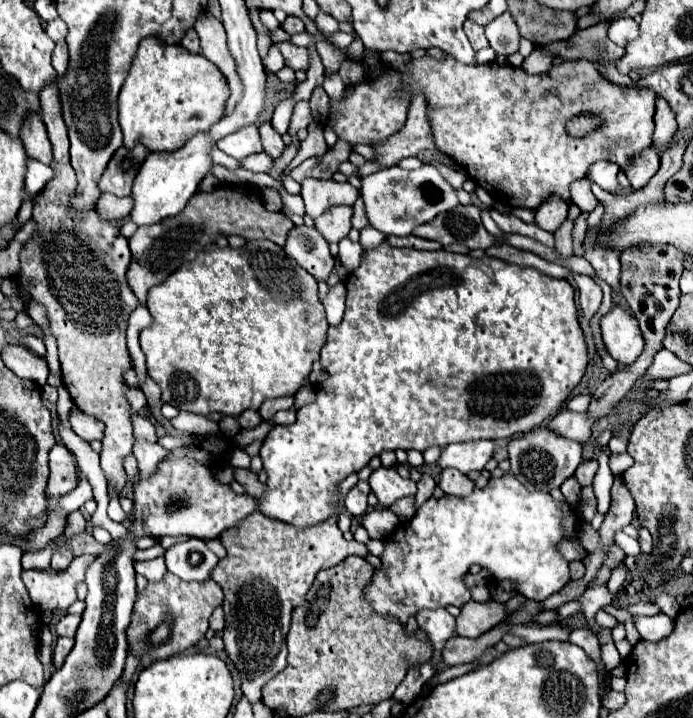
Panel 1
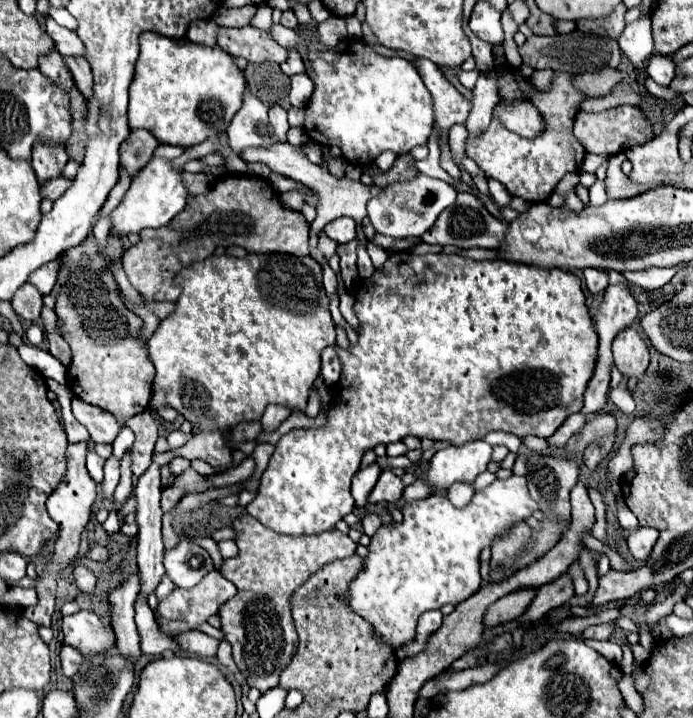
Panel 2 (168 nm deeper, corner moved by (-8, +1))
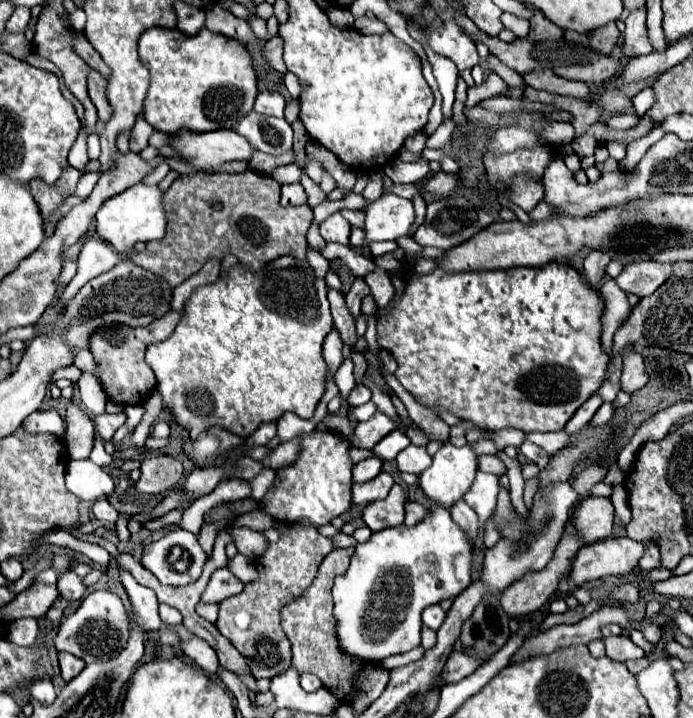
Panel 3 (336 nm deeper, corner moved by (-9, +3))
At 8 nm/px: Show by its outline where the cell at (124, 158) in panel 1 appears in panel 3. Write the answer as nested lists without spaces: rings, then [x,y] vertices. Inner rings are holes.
[[[143,115],[137,117],[133,129],[131,129],[131,139],[129,139],[129,149],[131,151],[143,151],[147,147],[149,135],[153,133],[151,125],[147,125],[147,121],[143,119]]]

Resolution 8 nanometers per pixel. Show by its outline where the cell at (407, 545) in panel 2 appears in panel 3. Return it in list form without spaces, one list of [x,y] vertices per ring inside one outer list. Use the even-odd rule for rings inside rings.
[[[433,505],[431,507],[431,515],[427,519],[423,519],[419,525],[415,527],[405,527],[405,525],[399,525],[399,527],[391,527],[391,529],[383,529],[383,531],[377,531],[369,537],[367,543],[363,545],[357,545],[355,547],[355,553],[351,557],[351,565],[345,573],[341,573],[339,577],[335,577],[335,587],[333,587],[333,617],[337,621],[337,637],[339,637],[339,645],[343,651],[351,653],[353,657],[359,657],[361,661],[381,661],[389,655],[397,655],[397,653],[405,653],[405,651],[411,651],[415,647],[421,645],[421,611],[433,603],[441,603],[443,599],[453,599],[457,597],[459,593],[463,593],[463,589],[467,589],[471,585],[471,567],[473,567],[473,545],[467,541],[467,535],[453,523],[451,519],[451,513],[443,507],[437,507]]]

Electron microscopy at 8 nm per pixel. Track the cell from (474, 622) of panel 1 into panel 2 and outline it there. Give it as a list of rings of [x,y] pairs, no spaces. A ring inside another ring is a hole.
[[[520,589],[520,591],[514,591],[510,595],[498,599],[496,603],[492,603],[484,615],[484,627],[496,627],[506,621],[518,619],[526,611],[530,601],[534,599],[534,593],[536,593],[536,589],[532,589],[532,591]]]

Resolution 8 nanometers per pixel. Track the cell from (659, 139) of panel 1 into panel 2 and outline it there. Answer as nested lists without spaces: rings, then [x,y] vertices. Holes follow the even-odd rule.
[[[652,53],[650,57],[650,63],[646,67],[648,75],[662,87],[668,87],[674,79],[674,67],[676,63],[672,61],[672,57],[664,57],[664,55],[658,55],[658,53]]]

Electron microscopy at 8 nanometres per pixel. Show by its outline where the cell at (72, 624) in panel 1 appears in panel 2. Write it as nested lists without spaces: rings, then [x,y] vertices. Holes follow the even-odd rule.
[[[78,611],[62,619],[64,643],[76,647],[84,657],[106,653],[116,647],[116,639],[108,627],[102,625],[100,617],[92,611]]]

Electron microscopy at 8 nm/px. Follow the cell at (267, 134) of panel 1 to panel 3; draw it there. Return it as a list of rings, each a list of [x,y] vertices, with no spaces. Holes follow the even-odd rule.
[[[261,91],[255,99],[255,111],[257,113],[283,117],[283,109],[285,109],[285,99],[277,91]]]

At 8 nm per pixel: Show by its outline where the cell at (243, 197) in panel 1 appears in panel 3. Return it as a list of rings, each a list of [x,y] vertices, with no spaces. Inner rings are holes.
[[[247,169],[243,173],[205,173],[195,171],[189,175],[179,175],[163,195],[163,209],[167,209],[167,231],[161,241],[147,243],[147,253],[131,253],[131,259],[149,269],[155,275],[161,275],[169,281],[171,287],[181,285],[185,279],[195,275],[209,259],[223,259],[227,253],[233,253],[241,265],[257,273],[269,261],[289,255],[295,259],[305,259],[307,253],[307,229],[313,219],[313,211],[307,205],[301,207],[281,207],[279,205],[281,185],[271,179],[271,175]]]

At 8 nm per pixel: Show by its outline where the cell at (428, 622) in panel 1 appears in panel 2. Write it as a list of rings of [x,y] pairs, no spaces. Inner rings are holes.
[[[426,611],[426,615],[422,615],[420,621],[418,621],[416,643],[412,643],[408,649],[396,649],[396,657],[398,657],[398,661],[402,661],[402,659],[406,659],[406,657],[410,657],[410,655],[420,653],[420,651],[424,649],[428,637],[440,629],[442,619],[444,619],[442,611]]]

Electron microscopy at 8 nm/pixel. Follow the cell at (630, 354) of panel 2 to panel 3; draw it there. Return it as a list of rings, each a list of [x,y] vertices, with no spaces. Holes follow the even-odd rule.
[[[625,349],[623,351],[623,375],[621,375],[621,391],[625,393],[635,393],[641,387],[645,387],[645,383],[649,381],[647,369],[645,369],[645,361],[639,353],[635,353],[633,349]]]

